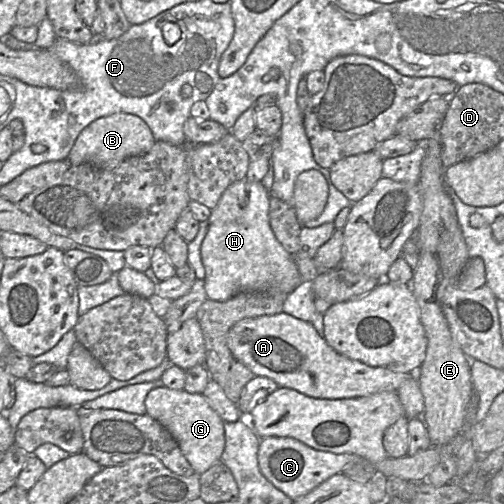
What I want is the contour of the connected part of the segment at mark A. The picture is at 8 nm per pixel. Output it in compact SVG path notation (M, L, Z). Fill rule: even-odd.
M285 312L240 320L229 330L227 344L233 356L255 376L268 377L279 387L292 388L313 398L356 398L397 391L408 377L416 375L348 358L332 348L312 324Z

